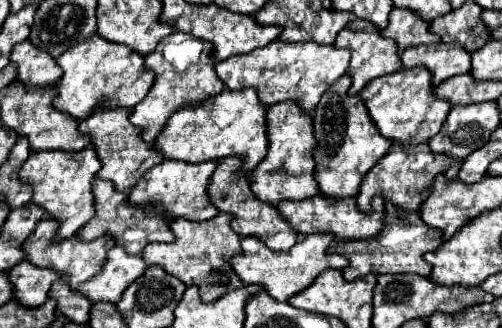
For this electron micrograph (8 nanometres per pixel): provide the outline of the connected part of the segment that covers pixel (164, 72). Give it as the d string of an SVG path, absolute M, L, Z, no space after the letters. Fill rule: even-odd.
M167 39L159 41L157 47L155 47L155 51L145 57L145 65L157 75L157 79L155 79L153 87L149 89L147 97L139 105L135 105L135 109L131 113L131 123L137 125L137 127L143 127L143 139L147 143L153 143L157 139L157 135L163 131L167 119L171 117L171 113L175 113L181 105L205 101L205 99L209 99L213 95L219 95L223 91L223 87L225 87L223 81L215 75L215 59L213 59L213 47L211 47L211 43L203 41L201 59L189 71L177 71L169 61L165 61L165 57L163 57L165 43L167 43Z

